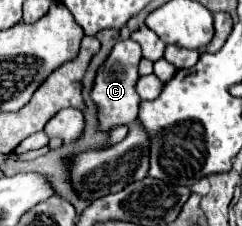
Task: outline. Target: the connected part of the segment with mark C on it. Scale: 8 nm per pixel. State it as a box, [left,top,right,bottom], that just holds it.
[90,39,142,131]

